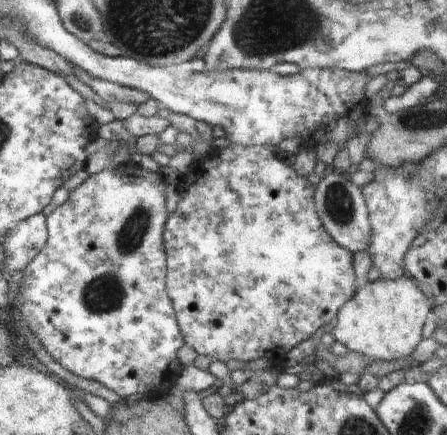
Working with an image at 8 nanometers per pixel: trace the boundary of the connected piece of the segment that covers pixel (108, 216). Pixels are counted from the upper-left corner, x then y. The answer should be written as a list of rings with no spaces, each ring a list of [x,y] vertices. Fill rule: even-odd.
[[[133,164],[108,167],[90,177],[80,186],[73,189],[69,199],[56,208],[47,217],[47,240],[40,253],[23,269],[23,276],[17,300],[22,319],[39,339],[42,347],[50,357],[74,375],[98,382],[119,395],[122,400],[140,398],[143,396],[164,397],[174,390],[176,378],[182,372],[177,351],[184,344],[179,330],[173,303],[166,291],[165,277],[167,272],[166,256],[164,253],[163,233],[169,213],[166,210],[164,189],[166,181],[162,174],[151,171],[141,171]]]

